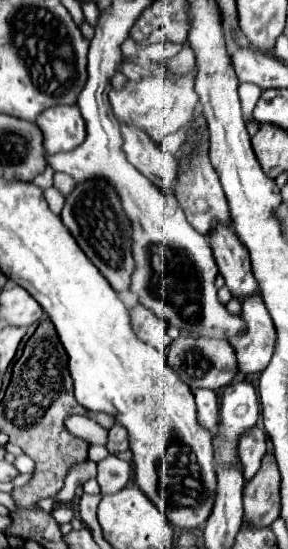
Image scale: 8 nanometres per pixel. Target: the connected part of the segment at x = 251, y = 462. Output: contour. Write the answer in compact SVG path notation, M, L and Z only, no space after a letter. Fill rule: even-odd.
M259 428L247 430L239 438L239 458L243 462L245 480L251 480L255 472L261 468L261 460L265 456L265 432Z

